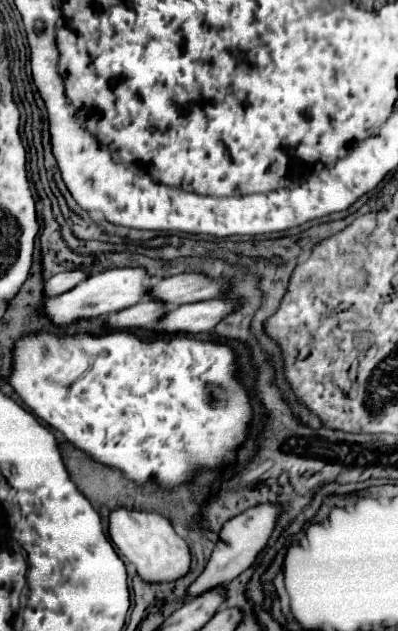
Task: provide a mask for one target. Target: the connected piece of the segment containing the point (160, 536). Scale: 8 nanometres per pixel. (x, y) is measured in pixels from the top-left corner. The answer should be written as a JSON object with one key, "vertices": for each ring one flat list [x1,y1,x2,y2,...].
{"vertices":[[120,509,110,515,108,527,112,543,136,567,136,573,146,583,172,583,190,571,190,549,182,537,176,535,170,521,158,513,142,513]]}

